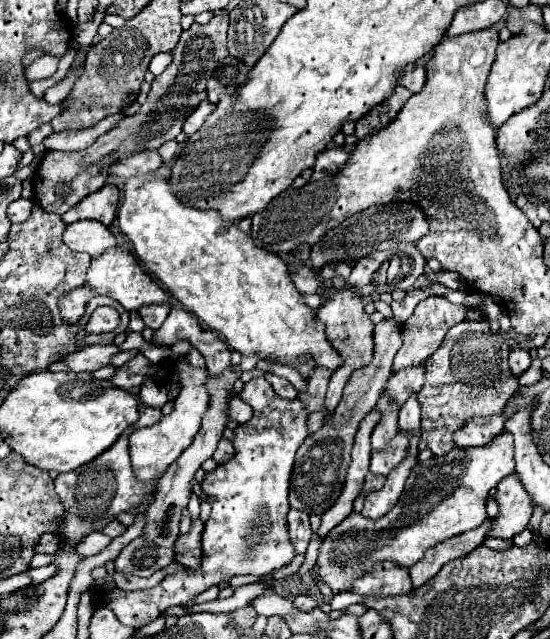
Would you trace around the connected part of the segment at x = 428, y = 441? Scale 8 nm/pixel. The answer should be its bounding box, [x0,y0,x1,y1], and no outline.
[418,320,518,456]

